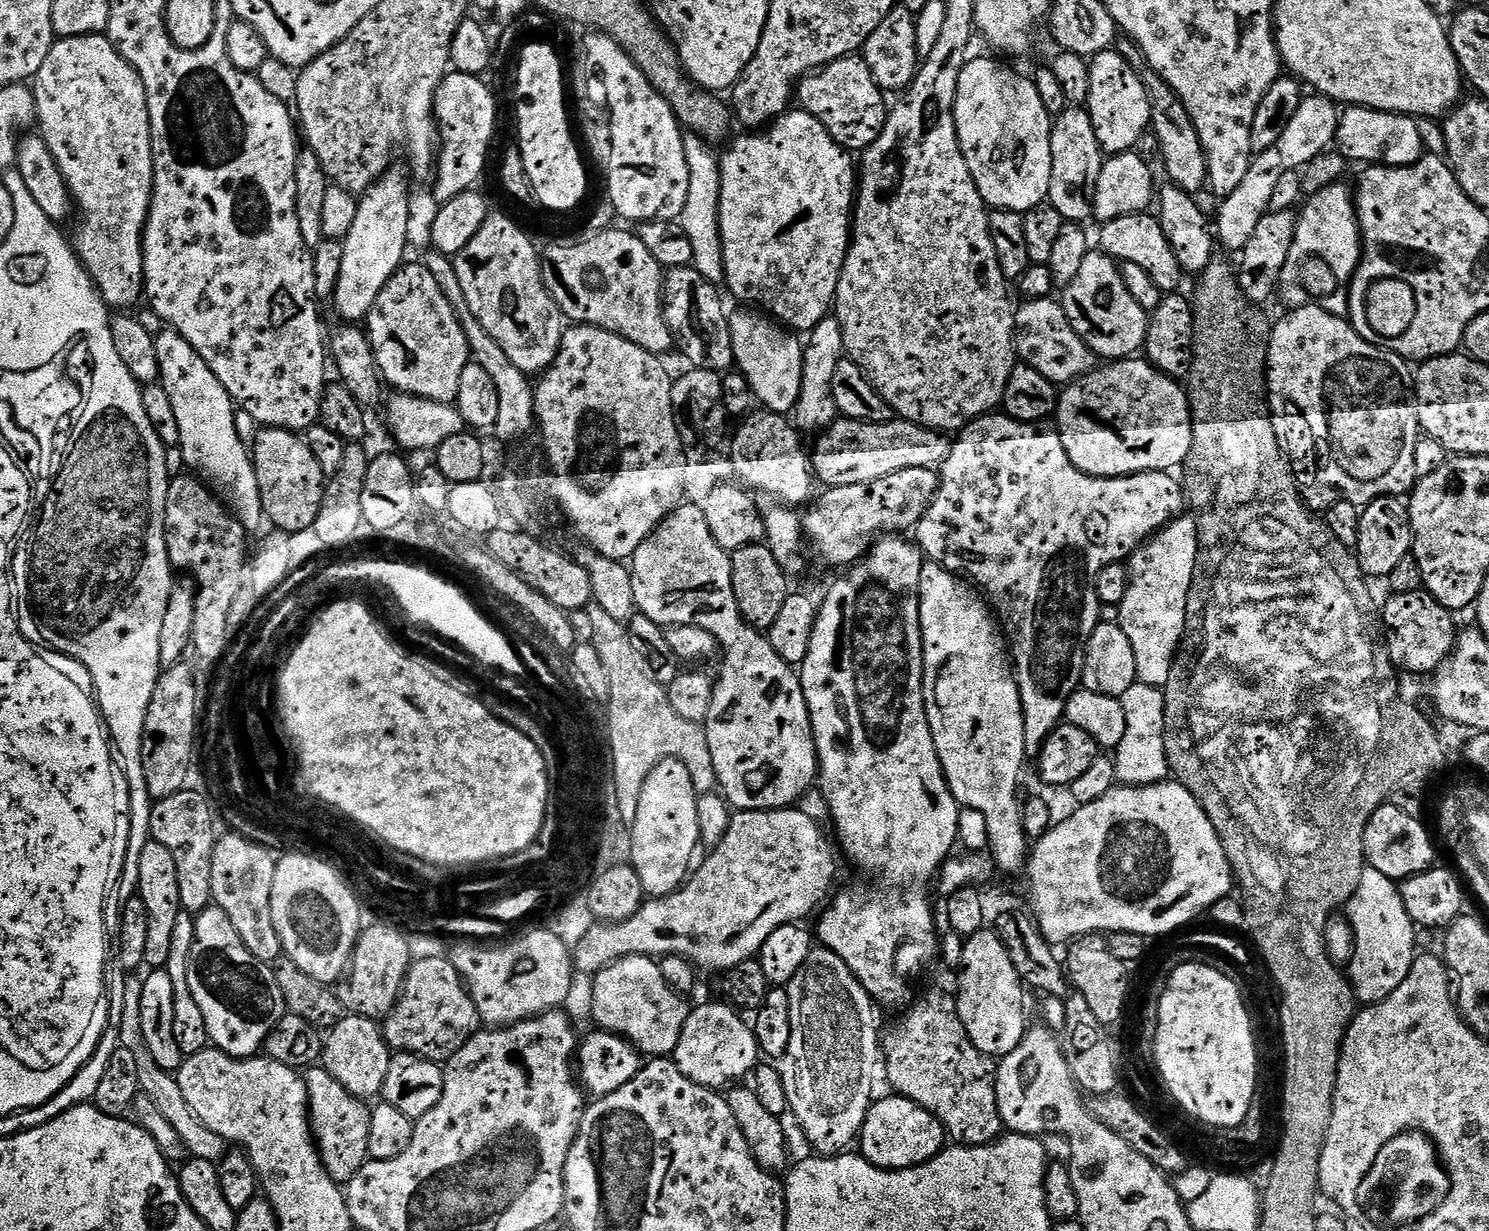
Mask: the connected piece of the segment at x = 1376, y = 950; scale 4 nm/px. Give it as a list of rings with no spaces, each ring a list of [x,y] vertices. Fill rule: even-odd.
[[[1366,866],[1363,870],[1360,886],[1346,905],[1349,925],[1360,924],[1360,932],[1352,936],[1353,950],[1364,964],[1368,964],[1368,972],[1372,972],[1372,984],[1368,984],[1368,996],[1376,996],[1380,1002],[1398,988],[1408,977],[1410,967],[1410,947],[1414,944],[1416,926],[1405,905],[1399,885],[1388,875]],[[1364,924],[1368,924],[1368,932],[1364,932]],[[1359,948],[1364,948],[1360,952]]]

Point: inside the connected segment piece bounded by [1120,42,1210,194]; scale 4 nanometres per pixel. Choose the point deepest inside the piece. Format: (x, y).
(1187, 165)

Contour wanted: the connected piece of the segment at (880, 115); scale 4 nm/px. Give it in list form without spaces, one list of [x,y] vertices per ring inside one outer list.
[[[856,54],[843,56],[803,77],[798,85],[799,107],[818,118],[818,122],[826,126],[830,138],[849,154],[862,154],[882,134],[890,111],[890,104],[884,99],[886,93],[874,82],[870,66]]]

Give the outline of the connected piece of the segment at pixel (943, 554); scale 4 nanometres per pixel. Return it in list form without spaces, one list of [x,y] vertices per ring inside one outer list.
[[[985,414],[976,420],[971,420],[965,428],[959,429],[951,441],[948,457],[938,469],[940,491],[932,499],[928,513],[921,518],[914,529],[915,543],[931,563],[941,564],[954,575],[967,578],[990,601],[1002,625],[1003,635],[1010,645],[1010,660],[1013,665],[1022,660],[1026,654],[1060,656],[1060,648],[1068,648],[1068,652],[1086,652],[1095,628],[1102,621],[1100,615],[1102,603],[1097,588],[1097,580],[1102,570],[1111,564],[1119,565],[1127,561],[1133,553],[1143,549],[1157,533],[1167,528],[1173,521],[1180,519],[1186,512],[1184,508],[1186,488],[1181,481],[1179,484],[1175,480],[1175,475],[1167,472],[1139,472],[1133,476],[1091,476],[1078,470],[1078,466],[1070,462],[1070,454],[1066,454],[1062,446],[1059,431],[1052,426],[1044,427],[1048,426],[1023,424],[1021,420],[1003,414]]]

